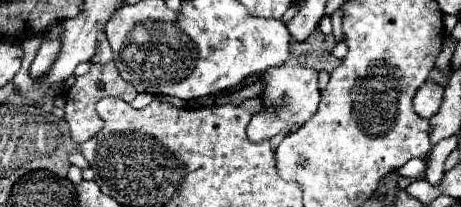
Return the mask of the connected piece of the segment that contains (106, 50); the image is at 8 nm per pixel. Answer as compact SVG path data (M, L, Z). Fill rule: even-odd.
M99 37L99 53L93 57L95 63L107 63L107 61L113 61L113 51L111 51L111 45L107 41L107 37Z

